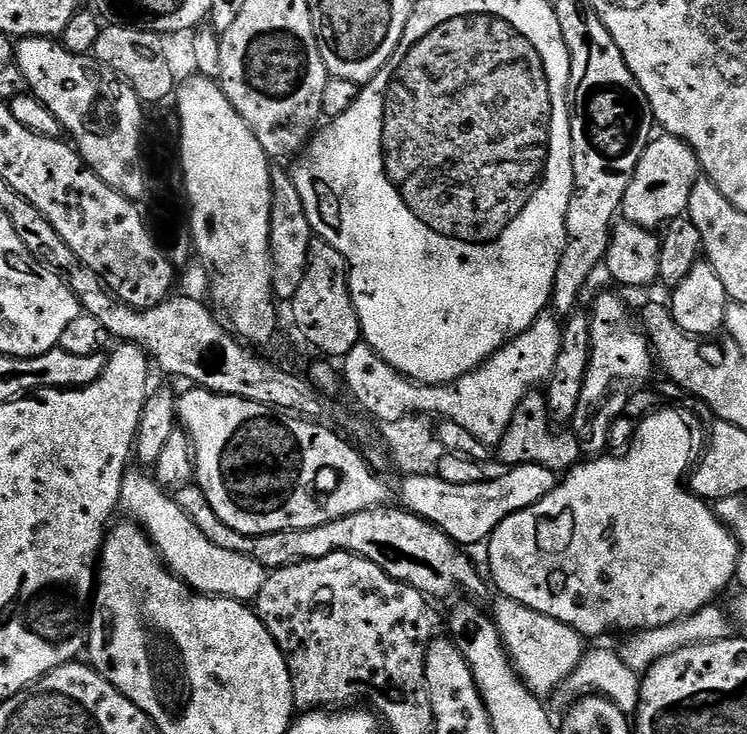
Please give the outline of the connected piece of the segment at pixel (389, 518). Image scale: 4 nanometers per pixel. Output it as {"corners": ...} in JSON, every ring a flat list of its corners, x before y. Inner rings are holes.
{"corners":[[189,486,175,489,174,499,177,506,188,515,190,522,194,522,194,526,198,526,198,530,202,530,202,534,206,534,206,538,210,538,210,542,214,542,214,546,222,546,222,550,234,550,238,554,249,556,250,559,257,560,266,570,285,568,291,564,297,564,299,560,326,558,326,554,334,554,335,552,354,552,356,555,374,562,374,566,378,566,390,578,423,592,428,598,433,598,432,596,437,596,440,600,448,600,451,596,476,598,472,596,484,596,488,592,489,585,486,580,486,585,484,585,483,578,476,573,476,568,472,565,471,558,464,553,467,551,463,547,457,546,446,533,435,528,430,521,424,520,421,516,416,516,413,512,400,506,395,506,396,508,392,508,393,506,368,508,364,512,350,514,341,520,335,520,322,526,314,526,310,530,294,529,275,536,247,536,238,530,230,530,230,526,226,526,226,522,222,522,222,518,218,518,218,514,214,514,206,494,200,487]]}

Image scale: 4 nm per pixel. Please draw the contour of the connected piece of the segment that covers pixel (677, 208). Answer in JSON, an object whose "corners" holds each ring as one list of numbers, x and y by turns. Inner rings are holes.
{"corners":[[657,135,642,154,634,170,634,178,624,191,623,219,649,230,659,229,659,224,667,226,673,220,681,219,688,211,690,190,701,172,696,154,689,144,684,144,676,136]]}

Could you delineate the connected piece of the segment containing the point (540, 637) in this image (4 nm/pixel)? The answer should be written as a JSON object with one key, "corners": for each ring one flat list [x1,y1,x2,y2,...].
{"corners":[[500,598,494,619,513,668,526,687,541,698,556,692,586,653,585,641,580,633,546,614,538,614,538,610,522,606,517,600]]}

